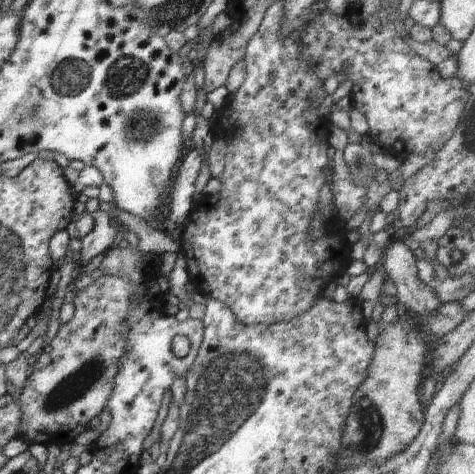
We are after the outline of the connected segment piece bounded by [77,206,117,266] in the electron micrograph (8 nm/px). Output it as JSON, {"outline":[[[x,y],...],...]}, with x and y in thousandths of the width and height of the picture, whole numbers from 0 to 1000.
{"outline":[[[219,435],[187,451],[198,462],[198,473],[194,487],[168,502],[177,517],[173,527],[162,534],[162,551],[168,561],[179,561],[198,540],[232,525],[232,515],[236,515],[246,485],[232,473],[225,449]]]}

